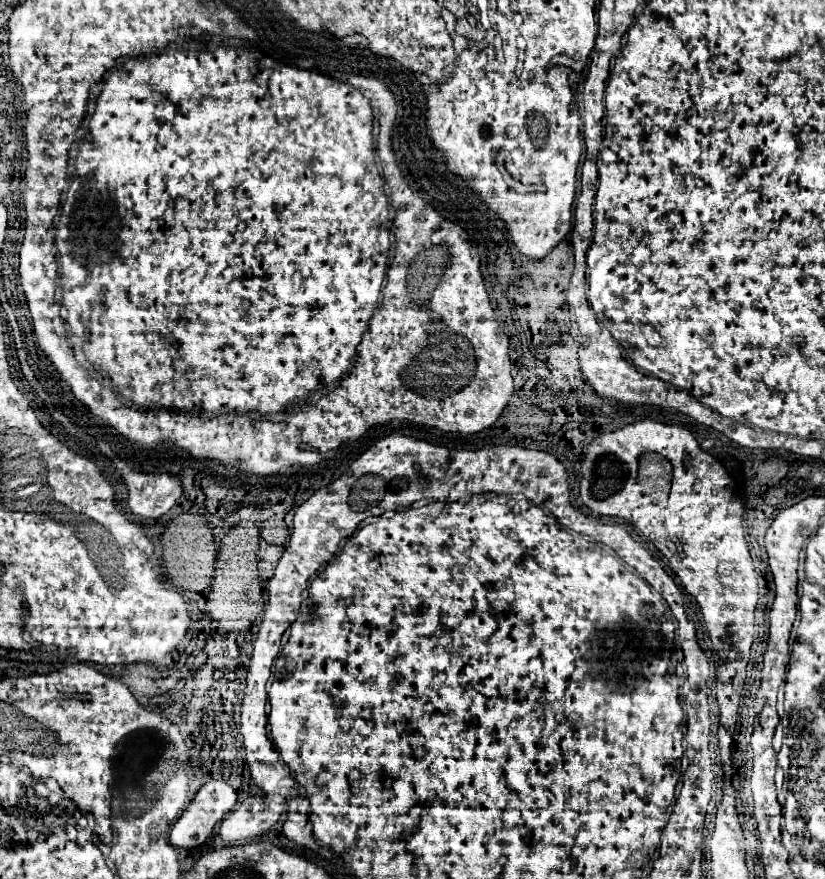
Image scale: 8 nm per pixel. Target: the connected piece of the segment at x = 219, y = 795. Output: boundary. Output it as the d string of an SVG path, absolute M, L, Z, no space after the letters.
M210 780L204 784L186 812L172 826L170 842L176 848L196 848L204 844L216 826L216 822L234 808L236 790L224 780Z

